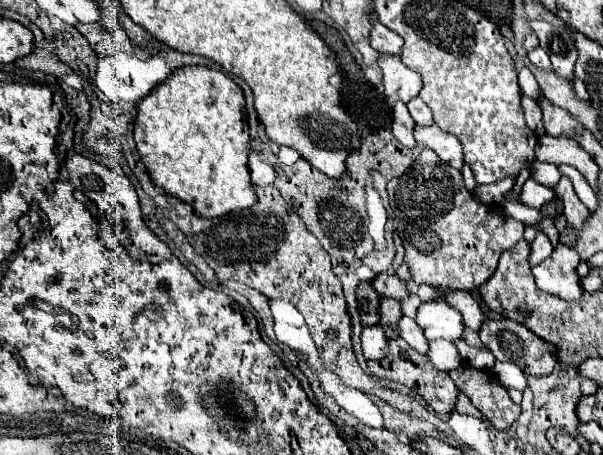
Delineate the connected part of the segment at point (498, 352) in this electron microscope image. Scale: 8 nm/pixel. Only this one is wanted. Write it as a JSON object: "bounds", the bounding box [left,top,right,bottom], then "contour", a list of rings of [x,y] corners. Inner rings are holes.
{"bounds":[480,319,556,375],"contour":[[[508,319],[484,321],[480,327],[480,339],[494,353],[496,361],[512,361],[528,375],[548,375],[556,365],[556,357],[552,355],[550,343],[536,337],[528,327],[520,323],[512,323]]]}

